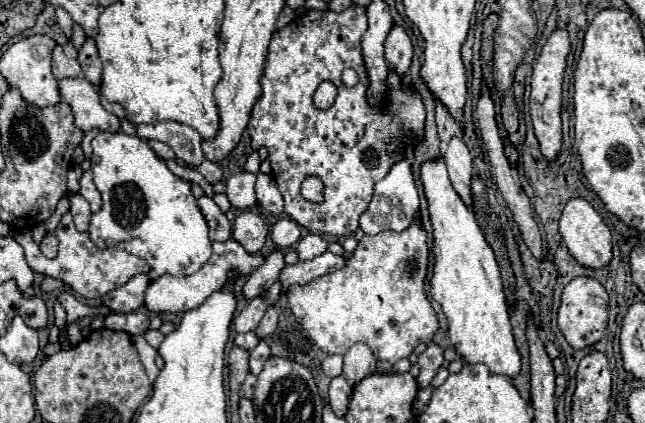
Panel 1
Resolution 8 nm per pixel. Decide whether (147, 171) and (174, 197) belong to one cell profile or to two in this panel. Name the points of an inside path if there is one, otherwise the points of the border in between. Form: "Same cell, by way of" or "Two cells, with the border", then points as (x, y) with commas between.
Same cell, by way of (160, 183)

